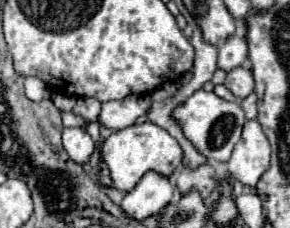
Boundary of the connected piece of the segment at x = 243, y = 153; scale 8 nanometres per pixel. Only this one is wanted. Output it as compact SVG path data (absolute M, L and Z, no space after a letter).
M248 120L242 130L240 142L234 146L232 158L228 160L228 170L232 178L246 186L256 186L258 178L270 166L270 142L262 132L258 120Z

